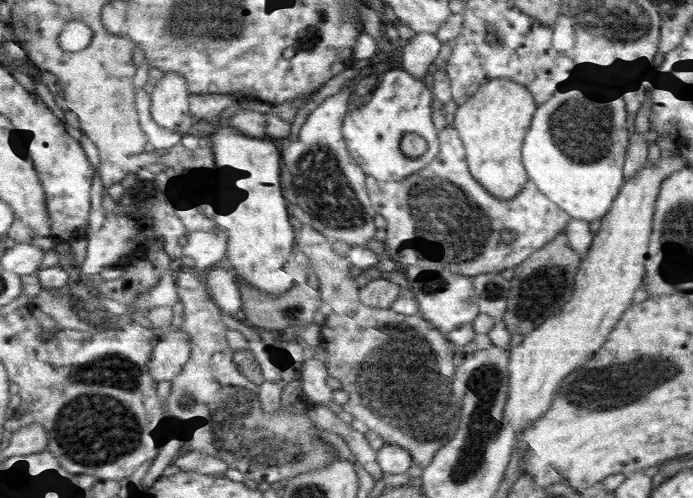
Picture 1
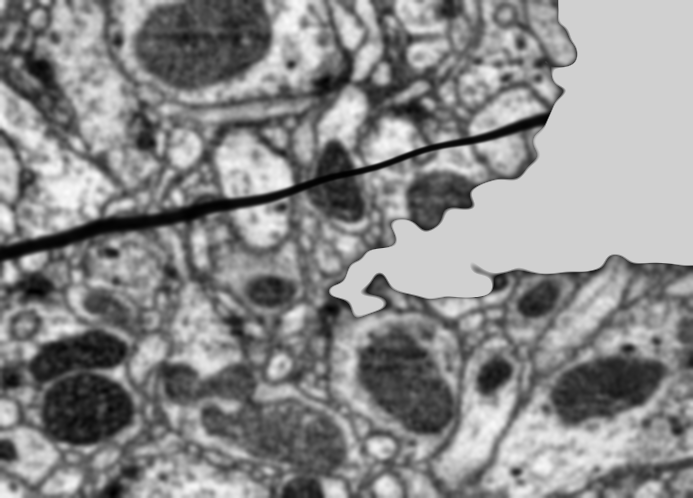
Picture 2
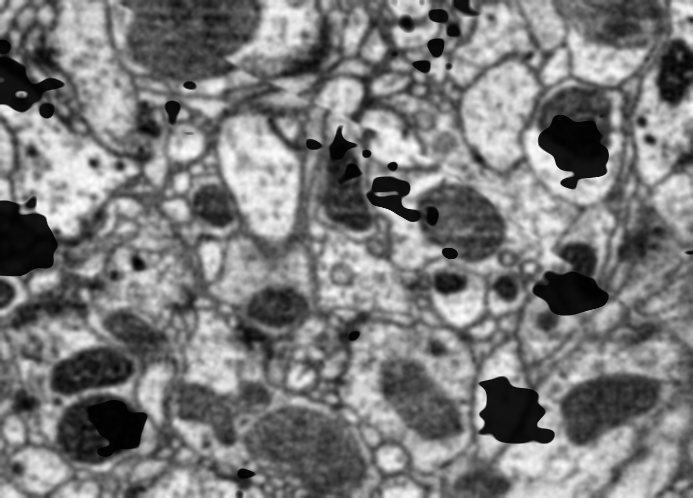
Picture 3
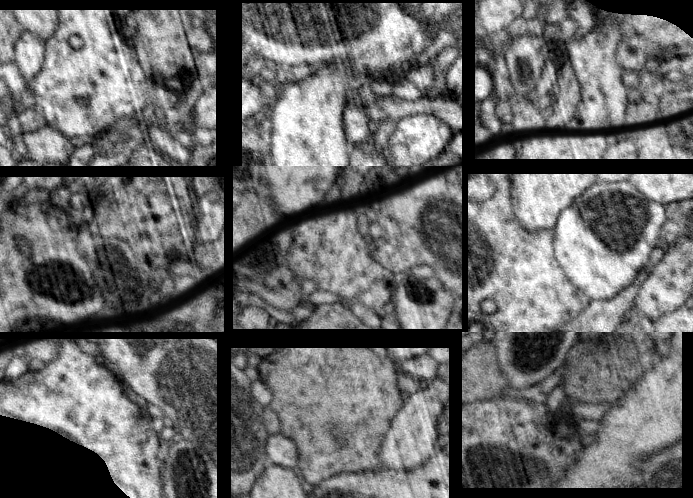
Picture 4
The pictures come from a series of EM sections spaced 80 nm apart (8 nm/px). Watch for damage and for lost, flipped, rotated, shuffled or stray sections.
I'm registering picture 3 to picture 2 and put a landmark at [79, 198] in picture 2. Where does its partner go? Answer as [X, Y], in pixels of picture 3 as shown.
[81, 182]

